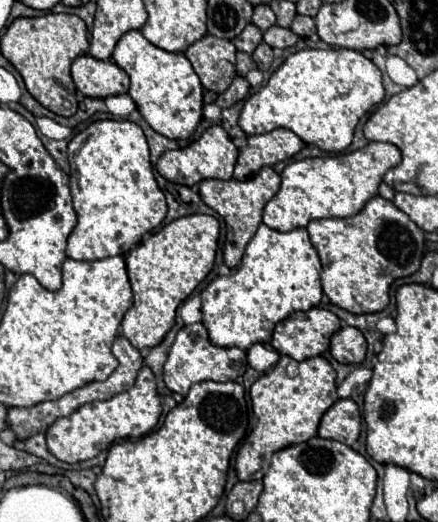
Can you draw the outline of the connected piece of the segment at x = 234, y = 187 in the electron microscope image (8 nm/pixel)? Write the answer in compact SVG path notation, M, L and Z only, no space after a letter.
M263 167L255 177L247 179L247 181L205 179L199 185L199 195L203 197L203 203L209 205L211 209L215 209L227 225L225 251L223 251L227 267L237 267L239 265L247 243L253 239L253 235L257 233L257 227L261 225L265 205L267 205L267 201L271 201L275 197L275 193L279 191L279 185L281 185L281 177L275 173L273 167Z

